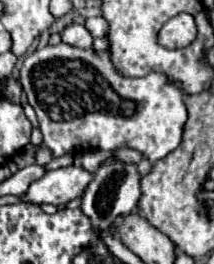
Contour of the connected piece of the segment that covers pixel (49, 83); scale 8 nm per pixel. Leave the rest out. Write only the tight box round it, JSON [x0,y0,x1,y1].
[19,43,187,161]

